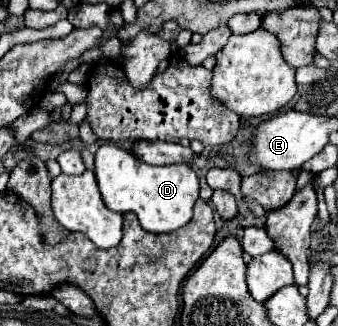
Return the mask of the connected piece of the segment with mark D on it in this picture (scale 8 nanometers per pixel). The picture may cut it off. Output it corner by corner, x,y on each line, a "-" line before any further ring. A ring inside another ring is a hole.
105,143
95,153
95,179
101,191
101,197
105,205
111,211
127,213
133,211
141,219
141,227
149,233
169,233
179,227
183,227
193,217
193,205
199,197
199,181
197,173
189,165
147,165
139,157
135,157
131,151
121,149
113,143

